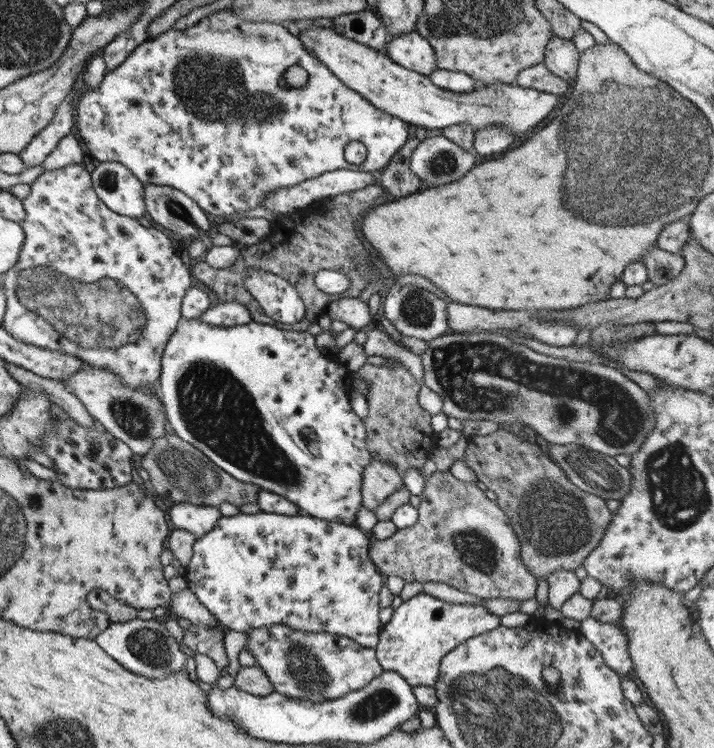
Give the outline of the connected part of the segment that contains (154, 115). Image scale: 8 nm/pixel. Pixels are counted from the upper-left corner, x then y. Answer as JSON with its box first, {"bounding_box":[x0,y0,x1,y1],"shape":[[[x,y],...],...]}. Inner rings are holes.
{"bounding_box":[74,11,409,219],"shape":[[[217,11],[209,17],[204,17],[192,27],[183,30],[168,29],[155,39],[146,40],[139,44],[122,64],[113,71],[107,72],[100,83],[100,87],[85,91],[74,110],[74,133],[78,140],[88,146],[91,154],[100,162],[119,162],[126,165],[140,182],[144,184],[159,184],[160,186],[171,186],[182,191],[186,196],[198,203],[204,211],[214,216],[231,219],[240,210],[252,210],[261,206],[269,192],[279,188],[290,188],[310,178],[316,178],[331,170],[360,170],[374,172],[381,170],[390,159],[406,144],[408,140],[409,124],[396,118],[379,108],[372,106],[363,96],[355,90],[344,85],[335,74],[330,72],[311,52],[308,52],[300,39],[293,35],[285,23],[273,23],[272,21],[247,21],[232,11]],[[290,66],[302,66],[308,73],[308,80],[304,87],[289,87],[286,83],[284,73]],[[353,140],[362,142],[367,148],[367,157],[362,164],[352,164],[346,160],[345,148]]]}

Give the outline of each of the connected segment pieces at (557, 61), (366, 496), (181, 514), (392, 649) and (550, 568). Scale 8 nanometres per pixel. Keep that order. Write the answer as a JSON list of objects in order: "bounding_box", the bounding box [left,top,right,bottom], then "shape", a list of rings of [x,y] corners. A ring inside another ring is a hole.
[{"bounding_box":[543,35,579,80],"shape":[[[552,35],[545,48],[543,63],[562,80],[575,79],[579,67],[579,50],[571,40]]]},{"bounding_box":[361,460,403,511],"shape":[[[373,460],[363,472],[361,488],[362,504],[374,511],[392,493],[402,488],[403,479],[398,474],[395,464]]]},{"bounding_box":[170,502,222,538],"shape":[[[174,502],[170,512],[170,522],[175,529],[191,532],[196,538],[210,532],[222,516],[219,507]]]},{"bounding_box":[375,592,501,687],"shape":[[[422,592],[410,600],[403,601],[395,609],[387,624],[381,627],[375,655],[380,666],[383,666],[385,670],[397,672],[401,678],[408,681],[410,686],[433,687],[438,680],[439,664],[442,657],[469,638],[498,628],[501,625],[500,619],[501,617],[492,614],[484,605],[451,604]]]},{"bounding_box":[460,426,613,579],"shape":[[[500,426],[498,430],[494,431],[493,434],[487,436],[478,436],[467,439],[466,454],[464,458],[460,458],[461,461],[466,463],[466,466],[472,468],[477,476],[477,480],[483,482],[488,489],[496,493],[496,502],[498,506],[505,511],[505,513],[510,517],[511,525],[518,535],[518,540],[521,544],[521,559],[523,560],[524,566],[528,568],[528,571],[536,577],[536,579],[547,577],[560,570],[568,570],[574,572],[575,568],[582,566],[584,559],[600,544],[602,537],[604,536],[606,527],[610,524],[613,514],[611,510],[607,507],[607,501],[599,496],[594,496],[593,494],[588,494],[586,491],[580,490],[575,484],[572,484],[565,472],[558,466],[552,458],[544,455],[542,448],[537,443],[531,443],[530,441],[524,440],[513,434],[512,431],[506,428],[506,426]]]}]

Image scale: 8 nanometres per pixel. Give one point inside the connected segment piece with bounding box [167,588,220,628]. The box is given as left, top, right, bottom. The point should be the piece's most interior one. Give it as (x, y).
(185, 605)

